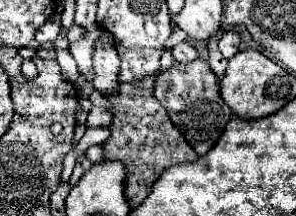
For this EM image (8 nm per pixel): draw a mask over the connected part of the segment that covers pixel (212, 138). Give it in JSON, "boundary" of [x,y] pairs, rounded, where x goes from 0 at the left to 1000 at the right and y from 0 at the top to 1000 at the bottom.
{"boundary":[[[679,264],[645,282],[639,301],[578,301],[551,319],[524,356],[524,449],[571,523],[584,579],[611,606],[611,625],[639,653],[659,708],[693,718],[753,616],[760,579],[787,542],[787,514],[740,440],[733,347],[713,329],[706,292]]]}

